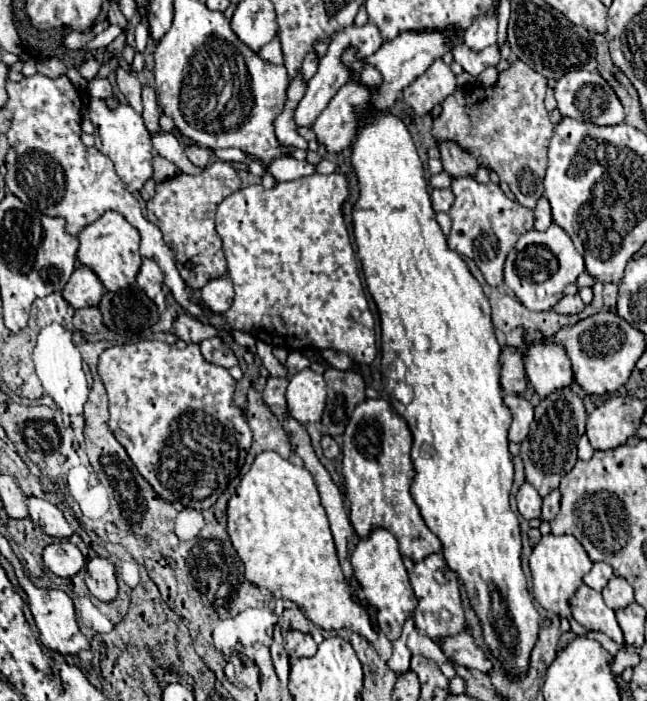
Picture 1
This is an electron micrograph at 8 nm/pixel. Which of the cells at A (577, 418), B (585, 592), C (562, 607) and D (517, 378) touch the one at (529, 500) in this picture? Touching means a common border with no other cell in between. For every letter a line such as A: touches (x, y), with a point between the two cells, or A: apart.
A: touches (534, 488)
B: apart
C: apart
D: apart

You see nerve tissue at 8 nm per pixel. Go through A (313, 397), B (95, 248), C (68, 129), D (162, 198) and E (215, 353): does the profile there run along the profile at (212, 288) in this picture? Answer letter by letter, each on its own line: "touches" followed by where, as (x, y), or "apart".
A: apart
B: apart
C: touches (208, 306)
D: touches (210, 280)
E: apart

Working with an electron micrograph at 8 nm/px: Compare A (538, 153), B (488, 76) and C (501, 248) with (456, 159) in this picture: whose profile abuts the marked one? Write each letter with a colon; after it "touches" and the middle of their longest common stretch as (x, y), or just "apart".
A: touches (461, 147)
B: apart
C: touches (463, 174)

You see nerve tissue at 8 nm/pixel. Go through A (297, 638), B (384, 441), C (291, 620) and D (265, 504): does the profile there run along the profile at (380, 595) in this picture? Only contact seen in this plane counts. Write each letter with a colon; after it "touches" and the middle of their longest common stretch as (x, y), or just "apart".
A: apart
B: touches (390, 532)
C: apart
D: touches (376, 608)

